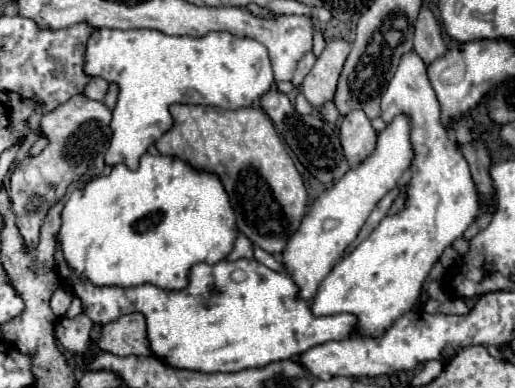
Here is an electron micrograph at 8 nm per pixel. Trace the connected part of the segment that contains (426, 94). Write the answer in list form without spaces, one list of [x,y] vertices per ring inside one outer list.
[[[408,53],[402,57],[398,71],[394,73],[392,81],[388,83],[386,93],[382,95],[382,119],[386,125],[398,115],[406,115],[412,127],[410,143],[414,149],[414,159],[408,169],[408,183],[406,183],[406,205],[396,215],[386,215],[380,225],[370,233],[368,239],[364,239],[348,257],[342,257],[334,269],[328,273],[328,277],[320,283],[316,297],[312,299],[312,313],[314,315],[336,315],[336,313],[354,313],[358,317],[360,333],[378,337],[382,335],[400,315],[410,311],[420,297],[422,285],[426,277],[430,275],[430,269],[440,259],[442,251],[450,247],[462,233],[472,225],[480,215],[494,213],[494,195],[492,203],[482,201],[478,197],[478,189],[474,185],[472,173],[468,169],[466,159],[462,157],[462,151],[458,149],[456,141],[450,139],[448,127],[442,125],[440,119],[440,105],[436,99],[436,93],[430,85],[430,79],[426,77],[426,65],[416,53]]]

